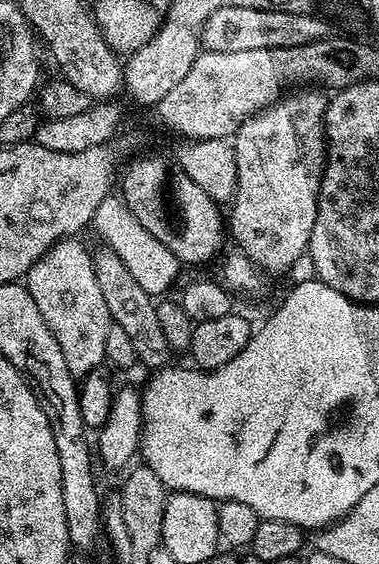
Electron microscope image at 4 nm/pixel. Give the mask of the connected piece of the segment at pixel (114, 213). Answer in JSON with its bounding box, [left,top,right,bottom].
[93,194,180,296]

